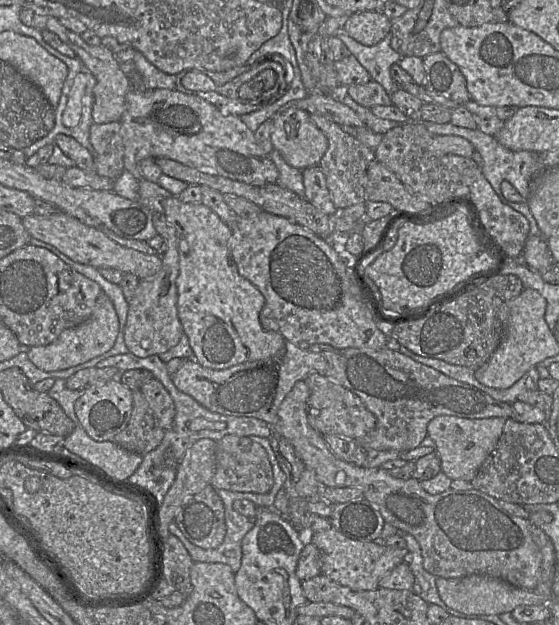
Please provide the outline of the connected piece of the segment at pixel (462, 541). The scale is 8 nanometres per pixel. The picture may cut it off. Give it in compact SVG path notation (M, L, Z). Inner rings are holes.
M304 380L295 383L278 408L278 421L272 426L273 434L287 439L294 447L305 468L312 470L319 482L326 487L354 487L362 490L364 498L374 504L384 521L399 531L411 534L419 543L423 568L436 577L458 578L473 574L490 576L510 585L527 590L537 587L541 576L541 552L530 534L531 521L506 511L497 499L476 489L448 489L432 495L427 493L415 478L394 478L382 467L359 467L337 458L326 444L322 434L310 426L306 414L306 401L310 389Z

